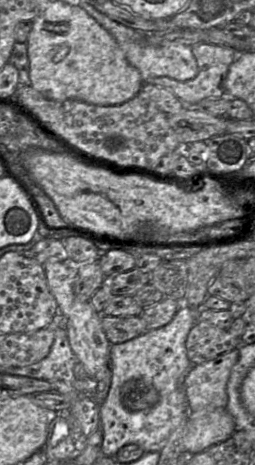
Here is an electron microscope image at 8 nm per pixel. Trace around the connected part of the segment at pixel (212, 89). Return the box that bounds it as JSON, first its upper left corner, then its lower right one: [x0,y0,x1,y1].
[145,42,238,106]

